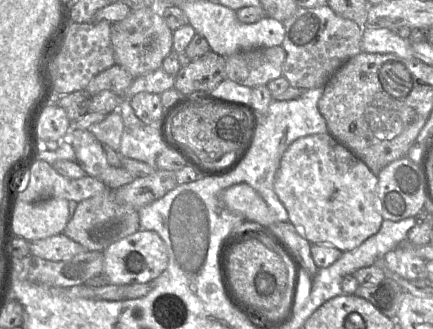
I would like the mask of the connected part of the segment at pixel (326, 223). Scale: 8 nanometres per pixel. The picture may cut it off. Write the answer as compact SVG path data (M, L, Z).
M329 133L298 138L282 156L274 190L288 211L289 221L311 244L330 245L342 252L359 247L376 234L384 220L379 212L378 177L368 166Z

